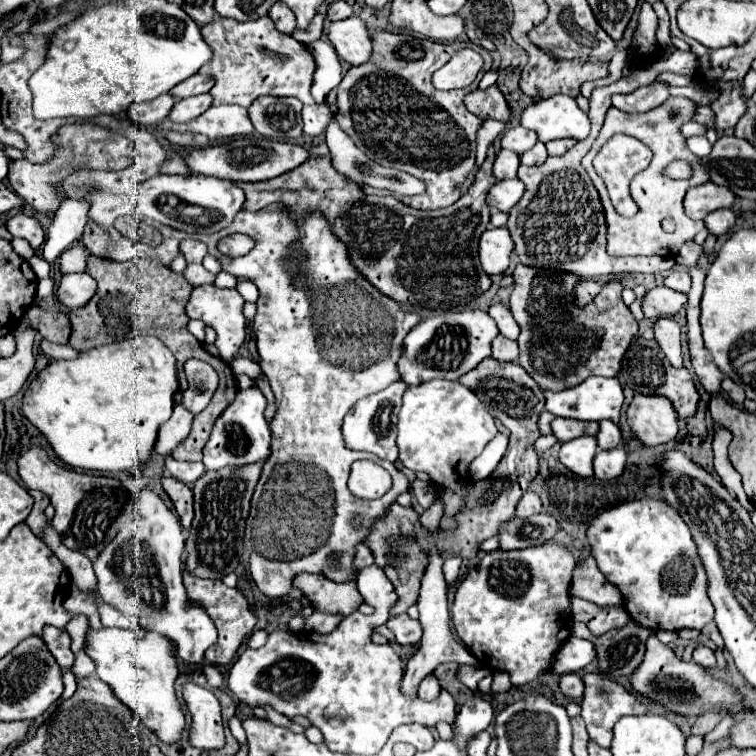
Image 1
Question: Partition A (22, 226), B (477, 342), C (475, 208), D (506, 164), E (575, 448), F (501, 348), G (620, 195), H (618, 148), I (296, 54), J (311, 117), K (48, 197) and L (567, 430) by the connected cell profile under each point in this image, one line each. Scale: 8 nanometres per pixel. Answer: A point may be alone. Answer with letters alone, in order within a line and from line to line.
A
B
C
D
E
F
G H
I
J
K
L

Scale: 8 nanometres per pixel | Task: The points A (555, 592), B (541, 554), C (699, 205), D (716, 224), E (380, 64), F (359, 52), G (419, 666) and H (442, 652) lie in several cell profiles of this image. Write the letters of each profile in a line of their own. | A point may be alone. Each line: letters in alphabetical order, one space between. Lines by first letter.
A B
C
D
E
F
G H

